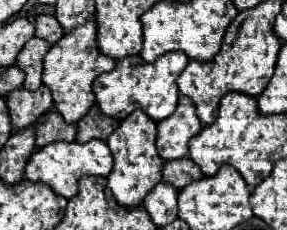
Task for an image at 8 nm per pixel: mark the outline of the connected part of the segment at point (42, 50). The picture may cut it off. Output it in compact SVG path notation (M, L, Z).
M34 37L32 41L28 41L24 45L24 49L20 51L18 59L16 59L16 65L24 71L26 79L24 79L24 89L28 91L36 91L40 85L42 85L42 61L44 61L44 55L48 53L50 45L44 41L44 39L38 39Z

